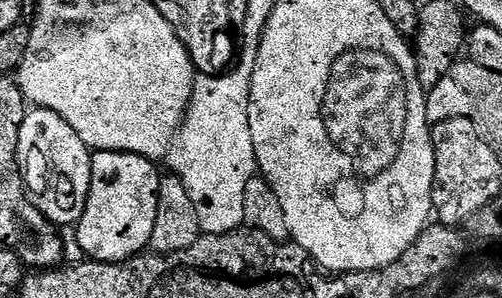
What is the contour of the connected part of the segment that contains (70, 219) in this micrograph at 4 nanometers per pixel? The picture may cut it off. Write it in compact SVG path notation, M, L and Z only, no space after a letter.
M43 107L27 110L24 121L20 125L18 165L30 202L48 222L54 224L55 228L73 228L77 224L78 218L84 213L90 192L90 182L92 181L91 154L91 148L86 147L84 141L80 141L76 129L72 129L72 125L68 125L62 117Z

